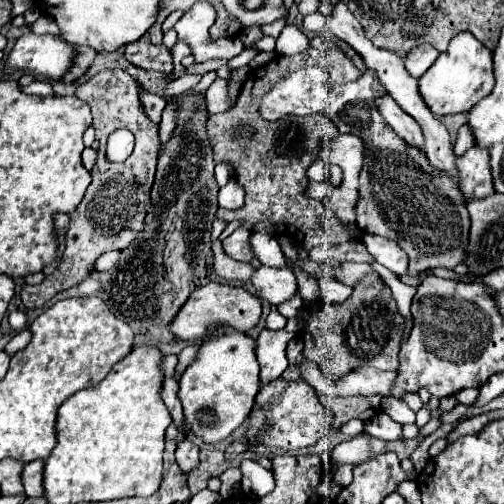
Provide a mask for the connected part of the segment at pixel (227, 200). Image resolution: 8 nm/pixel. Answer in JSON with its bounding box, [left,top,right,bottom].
[218,181,244,209]

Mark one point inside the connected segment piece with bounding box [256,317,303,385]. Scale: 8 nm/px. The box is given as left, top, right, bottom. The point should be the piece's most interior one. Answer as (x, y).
(271, 345)

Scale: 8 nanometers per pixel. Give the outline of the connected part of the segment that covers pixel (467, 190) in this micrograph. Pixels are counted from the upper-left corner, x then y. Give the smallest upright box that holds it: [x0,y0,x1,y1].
[458,145,494,199]

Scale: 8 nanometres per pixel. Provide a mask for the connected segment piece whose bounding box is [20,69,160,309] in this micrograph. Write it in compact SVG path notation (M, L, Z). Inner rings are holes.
M106 69L80 85L76 89L76 95L92 109L96 139L100 141L98 161L90 171L92 183L88 185L82 203L74 213L70 213L70 229L66 233L66 249L60 267L40 285L22 289L20 297L26 309L38 309L48 303L58 291L78 285L82 279L94 273L96 259L106 251L126 249L142 233L146 205L152 205L150 189L154 185L154 173L160 157L160 127L154 125L142 109L140 83L124 69ZM116 129L130 129L136 137L136 147L132 155L122 163L112 163L106 157L106 139Z

